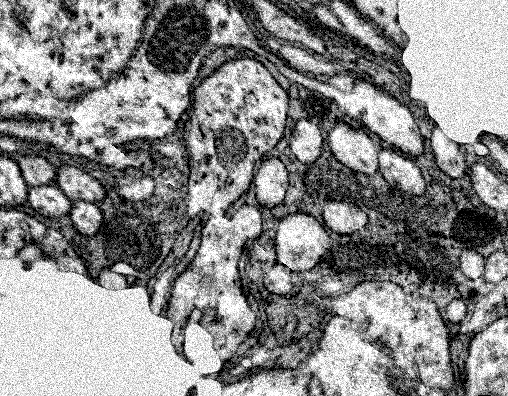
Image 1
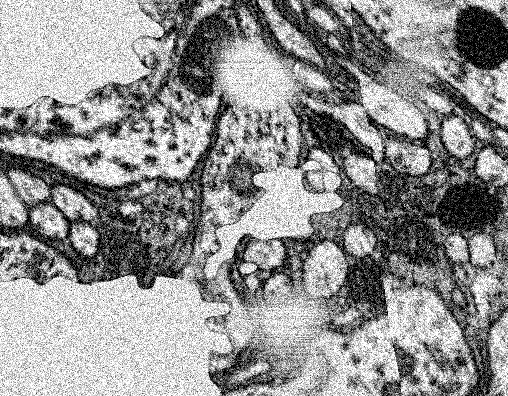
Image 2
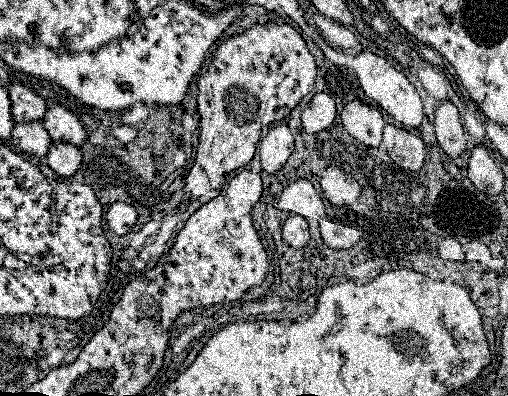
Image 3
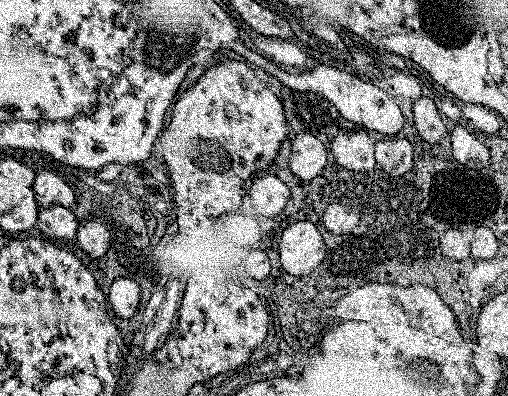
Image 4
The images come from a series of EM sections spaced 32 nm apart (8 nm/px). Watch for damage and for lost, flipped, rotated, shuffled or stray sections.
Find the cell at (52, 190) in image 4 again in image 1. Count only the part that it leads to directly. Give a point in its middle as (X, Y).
(77, 185)

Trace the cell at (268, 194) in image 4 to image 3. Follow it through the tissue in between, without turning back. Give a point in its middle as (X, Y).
(278, 146)

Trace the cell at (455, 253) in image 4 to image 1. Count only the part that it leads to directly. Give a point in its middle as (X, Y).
(473, 265)

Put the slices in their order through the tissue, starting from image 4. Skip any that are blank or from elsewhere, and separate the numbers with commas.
4, 3, 2, 1

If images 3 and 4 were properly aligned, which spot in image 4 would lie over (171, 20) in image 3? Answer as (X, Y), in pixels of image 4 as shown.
(133, 87)

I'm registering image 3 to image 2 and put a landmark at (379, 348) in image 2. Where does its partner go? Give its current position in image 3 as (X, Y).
(394, 297)

